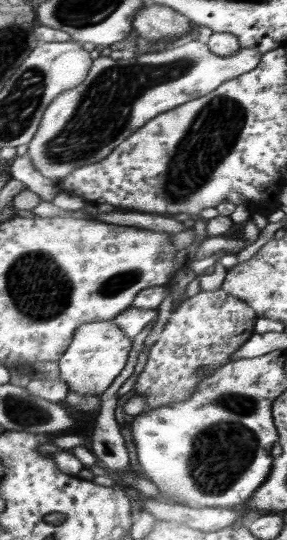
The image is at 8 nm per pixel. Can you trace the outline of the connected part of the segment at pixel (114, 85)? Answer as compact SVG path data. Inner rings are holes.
M200 33L172 48L153 53L135 54L129 59L114 60L109 56L95 54L91 68L83 82L75 88L62 92L51 101L51 104L47 105L37 132L28 143L27 155L37 172L57 184L78 167L98 163L106 158L118 144L158 114L205 96L226 80L251 72L259 64L264 53L263 48L241 47L232 55L219 56L210 51L205 43L204 34Z

